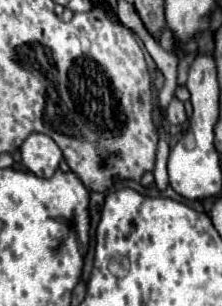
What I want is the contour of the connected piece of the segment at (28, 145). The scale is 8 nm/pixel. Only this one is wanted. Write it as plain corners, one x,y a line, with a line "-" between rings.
38,132
30,134
24,140
20,154
22,164
40,178
50,178
58,170
58,164
62,160
62,152
56,142
50,136

